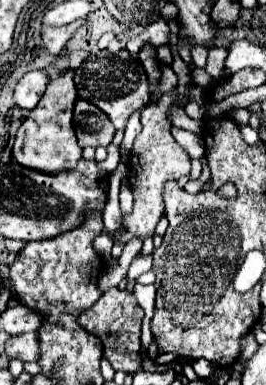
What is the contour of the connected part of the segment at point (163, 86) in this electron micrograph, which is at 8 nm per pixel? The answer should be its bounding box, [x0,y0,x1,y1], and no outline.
[157,65,177,93]

